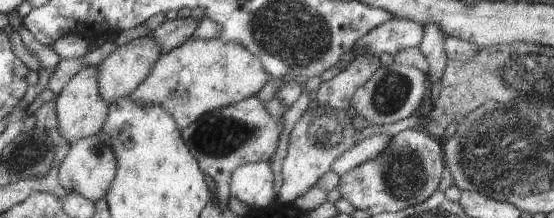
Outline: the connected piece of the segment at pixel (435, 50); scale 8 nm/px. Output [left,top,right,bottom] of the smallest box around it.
[417,24,447,85]

